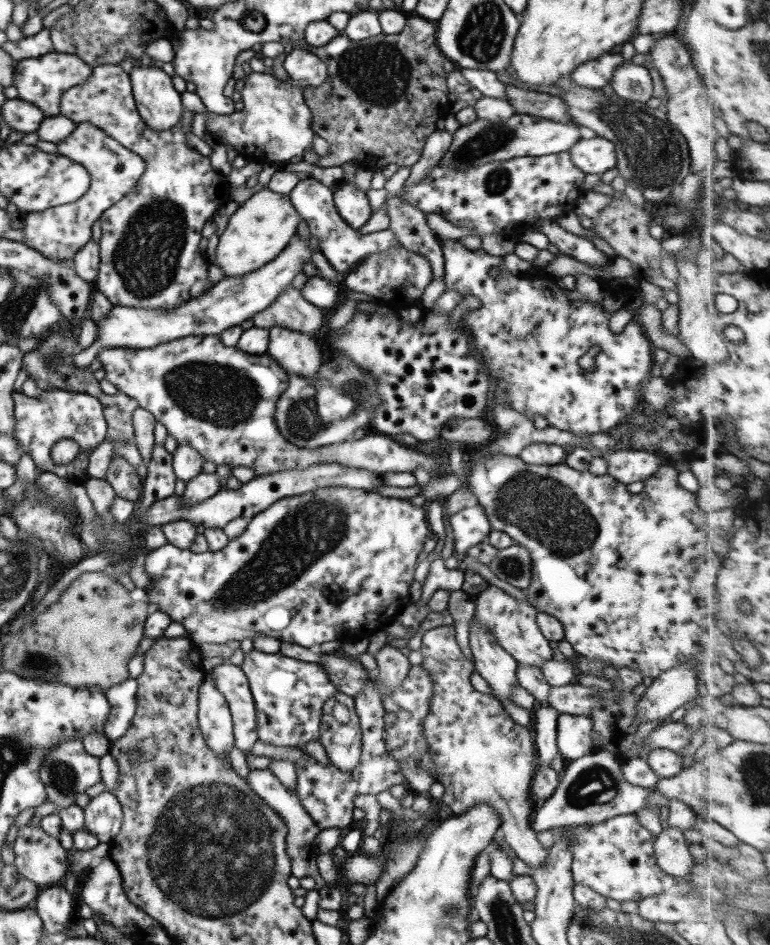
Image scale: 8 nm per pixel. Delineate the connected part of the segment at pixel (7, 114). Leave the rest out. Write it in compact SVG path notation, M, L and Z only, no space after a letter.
M18 98L6 99L1 108L1 116L12 131L24 134L36 132L46 117L35 104Z

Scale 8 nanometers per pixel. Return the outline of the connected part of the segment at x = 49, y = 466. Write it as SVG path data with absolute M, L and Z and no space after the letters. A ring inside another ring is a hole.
M14 391L13 408L15 424L15 438L20 443L25 454L34 461L40 470L58 475L68 482L84 484L87 478L89 450L104 442L107 423L104 408L98 397L84 392L42 391L36 398L30 398L21 391ZM62 439L75 440L81 448L80 454L72 462L56 464L51 457L54 444Z

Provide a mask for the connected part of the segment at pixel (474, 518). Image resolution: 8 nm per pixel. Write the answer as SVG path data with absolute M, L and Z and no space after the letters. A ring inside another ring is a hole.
M478 504L462 509L449 518L454 536L454 554L464 557L469 548L481 543L491 531L483 506Z

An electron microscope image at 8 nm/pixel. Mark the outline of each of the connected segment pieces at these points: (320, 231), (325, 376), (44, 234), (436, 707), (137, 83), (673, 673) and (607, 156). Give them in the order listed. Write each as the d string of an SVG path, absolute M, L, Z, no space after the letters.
M312 176L297 182L289 197L296 212L303 218L303 225L306 226L308 233L315 238L322 254L341 276L348 274L368 255L386 252L399 244L396 233L390 228L359 235L357 229L352 228L339 215L333 201L332 190Z
M342 353L334 354L328 361L322 363L322 366L318 369L317 375L315 377L301 377L298 375L290 375L289 383L287 389L282 393L278 403L276 403L276 413L273 414L274 421L277 422L278 430L282 433L282 436L289 440L292 444L295 444L300 448L317 449L318 447L323 447L326 445L335 445L336 443L344 442L348 439L352 439L352 436L358 428L370 429L371 420L374 418L376 413L376 407L378 407L378 379L371 375L368 371L361 369L352 359L349 359L346 355Z
M89 122L77 123L70 136L57 142L58 154L81 164L90 174L89 189L74 202L47 208L42 212L30 212L22 215L25 239L23 243L45 257L55 260L72 259L91 239L92 224L101 214L126 196L137 180L143 175L146 163L138 154L122 146L108 136L101 128Z
M454 625L439 626L425 631L421 641L420 651L423 656L421 667L425 668L433 678L430 710L424 719L423 732L430 745L430 755L434 759L434 771L438 775L434 780L442 783L446 789L440 800L455 815L476 808L476 803L488 803L496 814L500 814L500 828L516 856L528 866L543 864L549 850L542 846L537 834L532 831L532 819L536 807L530 795L530 786L539 768L533 728L514 723L496 697L480 693L472 687L470 676L475 670L475 662L462 653L456 641Z
M138 66L132 69L129 77L138 112L150 128L158 131L170 130L181 121L185 110L181 94L174 89L172 79L166 72L157 66Z
M690 664L683 666L682 669L671 668L659 673L637 702L637 716L644 720L665 720L674 710L690 702L690 698L696 698L698 690L694 683Z
M596 135L594 138L580 139L567 150L576 168L585 174L600 174L617 165L615 146L607 138Z

